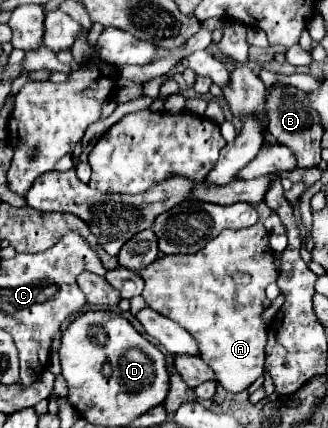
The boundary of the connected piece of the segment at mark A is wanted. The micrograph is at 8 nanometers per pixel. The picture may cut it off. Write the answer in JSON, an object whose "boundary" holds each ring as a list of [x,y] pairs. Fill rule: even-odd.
{"boundary":[[[260,221],[254,227],[222,231],[194,255],[166,255],[156,259],[152,265],[144,267],[140,275],[146,281],[142,297],[148,307],[182,325],[198,341],[200,357],[214,369],[218,383],[228,393],[248,389],[264,373],[266,323],[262,321],[262,301],[266,299],[266,287],[278,279],[278,267],[274,265],[274,251],[268,243],[268,231]]]}

